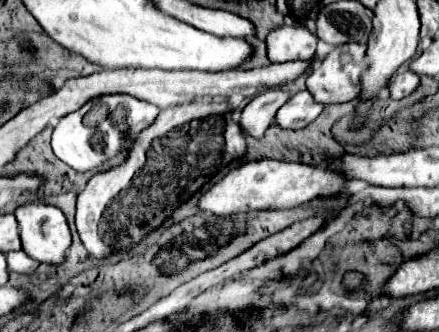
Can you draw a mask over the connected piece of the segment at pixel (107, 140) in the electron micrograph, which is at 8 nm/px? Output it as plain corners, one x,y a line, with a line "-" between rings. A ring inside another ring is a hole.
105,95
85,103
79,111
65,115
53,129
53,153
75,171
93,171
115,157
127,143
147,129
159,115
159,107
133,99
129,95

